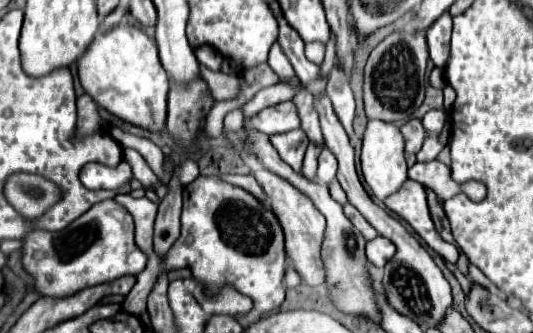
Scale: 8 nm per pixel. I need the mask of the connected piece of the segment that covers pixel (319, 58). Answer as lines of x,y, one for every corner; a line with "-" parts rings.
313,41
313,43
305,43
305,55
311,63
317,63
321,65
323,63
323,57
325,57
325,45
319,43
319,41

